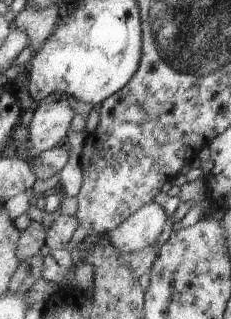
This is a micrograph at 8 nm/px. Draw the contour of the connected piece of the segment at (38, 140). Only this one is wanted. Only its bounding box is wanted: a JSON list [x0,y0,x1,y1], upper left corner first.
[28,97,74,158]

